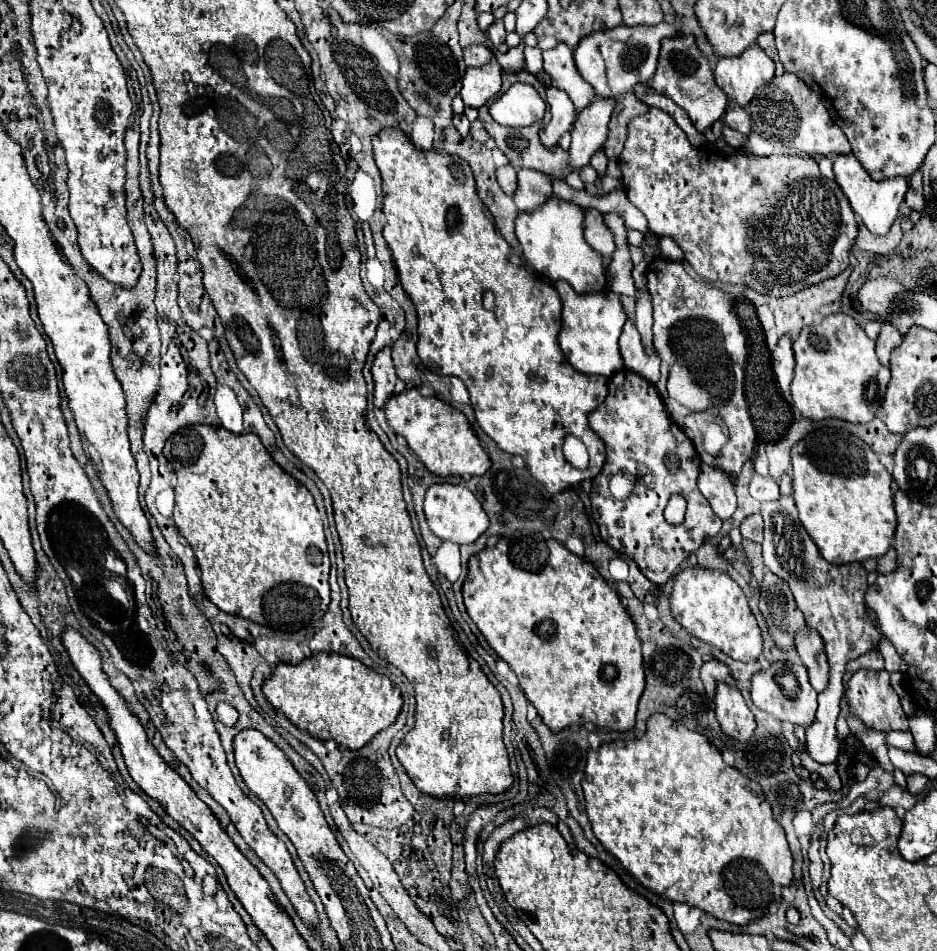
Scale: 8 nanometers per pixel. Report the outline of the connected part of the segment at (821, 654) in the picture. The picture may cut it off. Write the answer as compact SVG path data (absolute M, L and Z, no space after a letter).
M806 629L806 631L796 633L794 643L796 643L796 651L798 651L802 663L806 665L806 669L810 673L812 687L816 691L822 691L822 687L826 687L828 677L830 677L822 637L814 629Z

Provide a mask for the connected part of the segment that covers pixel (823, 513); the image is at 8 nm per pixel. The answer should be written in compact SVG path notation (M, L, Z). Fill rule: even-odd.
M830 427L806 435L792 451L792 483L800 521L826 561L862 563L890 549L898 525L890 491L892 475L862 439Z

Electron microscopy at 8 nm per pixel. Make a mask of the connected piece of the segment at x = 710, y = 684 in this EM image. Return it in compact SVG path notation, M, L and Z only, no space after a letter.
M710 659L710 661L706 661L706 663L702 665L702 669L700 669L700 677L702 677L702 681L704 681L706 695L708 695L710 699L714 699L716 683L726 681L728 675L730 675L730 669L728 669L722 661L718 661L718 659Z

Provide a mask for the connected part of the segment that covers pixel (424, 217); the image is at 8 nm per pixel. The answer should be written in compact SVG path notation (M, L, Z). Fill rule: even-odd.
M398 129L378 133L372 139L372 151L382 177L382 211L386 215L384 239L392 251L400 283L418 313L420 359L432 373L454 375L464 381L484 433L494 439L502 451L522 455L530 475L550 493L560 493L586 479L594 479L606 461L606 449L602 439L590 429L588 413L606 399L608 387L602 375L582 375L566 361L558 345L560 297L554 285L550 287L540 281L502 239L490 211L476 193L470 165L464 159L448 153L422 153ZM448 211L456 211L458 219L448 223ZM484 291L494 293L496 305L492 311L482 305ZM566 433L572 433L588 447L588 469L574 469L564 459L562 441Z

